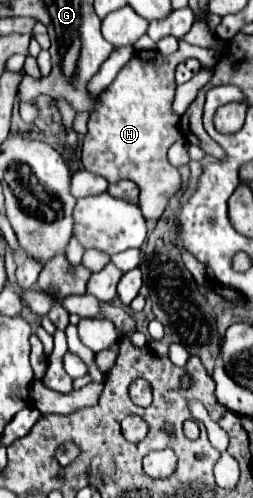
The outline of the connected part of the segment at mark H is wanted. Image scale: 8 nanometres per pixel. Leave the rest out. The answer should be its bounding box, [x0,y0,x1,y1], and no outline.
[82,42,218,220]

